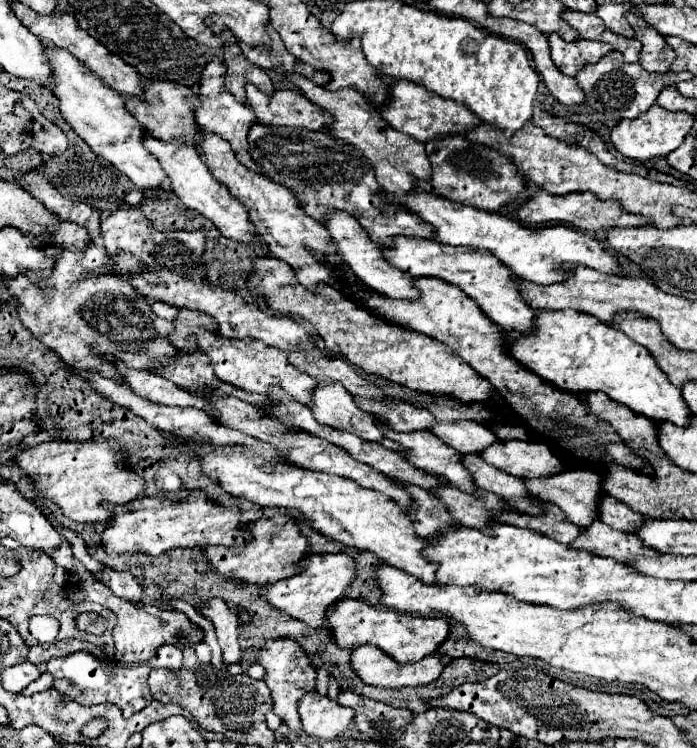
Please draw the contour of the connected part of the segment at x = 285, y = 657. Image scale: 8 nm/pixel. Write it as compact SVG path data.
M276 639L276 641L268 641L262 651L258 653L258 663L266 669L266 683L272 691L272 699L274 699L274 713L288 725L288 729L292 731L302 732L299 722L299 714L296 711L296 703L300 699L300 695L304 691L314 691L314 683L316 683L316 673L310 665L310 659L306 657L304 649L292 641L292 639Z

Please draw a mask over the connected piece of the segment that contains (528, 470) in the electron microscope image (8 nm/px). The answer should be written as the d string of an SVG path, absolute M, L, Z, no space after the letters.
M500 441L490 445L482 453L484 461L524 479L538 479L566 471L566 463L560 461L544 443L526 441Z

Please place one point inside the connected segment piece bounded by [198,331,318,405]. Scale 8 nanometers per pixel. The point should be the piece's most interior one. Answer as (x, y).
(246, 363)

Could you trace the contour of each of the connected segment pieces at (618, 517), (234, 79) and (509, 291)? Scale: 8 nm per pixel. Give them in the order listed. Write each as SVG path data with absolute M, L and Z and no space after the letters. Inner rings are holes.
M602 495L598 507L600 507L600 521L608 523L610 527L616 527L616 531L636 533L636 527L644 523L644 517L640 513L632 511L630 507L626 507L624 503L616 501L610 495Z
M224 45L226 51L226 67L228 67L228 75L226 75L226 89L242 103L246 103L246 95L244 95L244 87L246 83L256 85L260 91L264 91L266 95L270 95L274 89L268 73L252 63L246 61L246 57L240 53L238 47L232 45Z
M396 237L392 249L384 249L386 259L398 269L406 271L412 277L436 277L446 283L458 285L468 297L478 301L480 309L498 323L504 331L532 333L536 331L536 315L538 311L528 307L524 297L520 295L520 277L510 271L500 259L496 259L486 249L472 247L446 247L432 239L416 239L416 237Z

